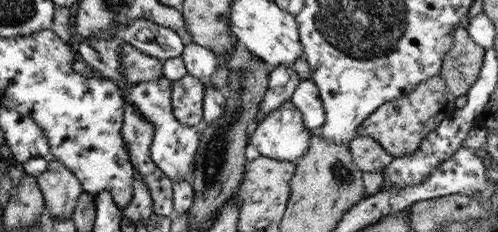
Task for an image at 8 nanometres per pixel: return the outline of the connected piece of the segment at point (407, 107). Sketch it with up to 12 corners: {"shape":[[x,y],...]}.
{"shape":[[438,74],[358,126],[393,158],[418,150],[453,114]]}

